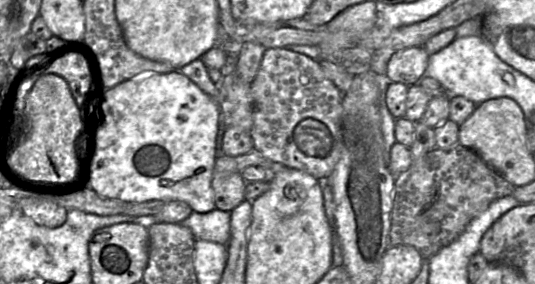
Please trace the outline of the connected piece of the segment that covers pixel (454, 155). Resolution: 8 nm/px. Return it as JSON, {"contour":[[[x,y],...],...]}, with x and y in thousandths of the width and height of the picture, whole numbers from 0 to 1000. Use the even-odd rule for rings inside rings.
{"contour":[[[860,504],[841,525],[813,518],[789,556],[772,567],[761,599],[738,620],[727,870],[766,863],[783,884],[791,912],[804,912],[828,870],[850,849],[875,789],[905,746],[921,708],[955,690],[961,662],[959,648],[882,525]]]}

